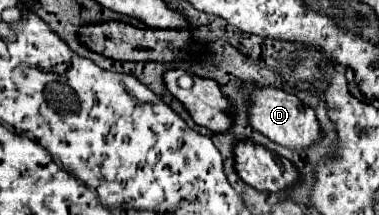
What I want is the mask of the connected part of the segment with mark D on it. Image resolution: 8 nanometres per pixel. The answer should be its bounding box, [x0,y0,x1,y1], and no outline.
[247,87,321,149]

